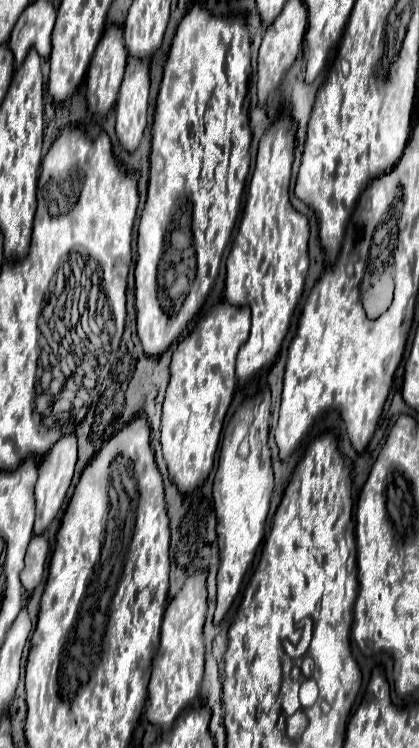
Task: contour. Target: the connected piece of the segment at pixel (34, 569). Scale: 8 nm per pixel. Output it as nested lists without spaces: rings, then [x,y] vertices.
[[[34,536],[28,544],[26,558],[24,558],[24,570],[22,570],[22,586],[32,592],[38,582],[44,576],[44,564],[48,556],[48,540],[44,536]]]

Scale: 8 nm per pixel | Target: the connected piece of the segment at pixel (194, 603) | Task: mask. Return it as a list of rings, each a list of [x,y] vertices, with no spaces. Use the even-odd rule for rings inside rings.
[[[198,570],[186,578],[180,592],[166,606],[162,628],[160,628],[160,648],[152,662],[152,676],[148,684],[148,720],[170,730],[176,716],[188,706],[188,702],[198,694],[202,672],[204,672],[204,622],[206,622],[206,570]]]

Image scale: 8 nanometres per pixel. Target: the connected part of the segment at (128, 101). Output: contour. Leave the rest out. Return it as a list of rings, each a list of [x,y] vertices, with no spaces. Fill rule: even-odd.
[[[130,56],[116,100],[116,136],[120,140],[120,146],[128,152],[138,148],[142,132],[146,128],[148,90],[148,62]]]

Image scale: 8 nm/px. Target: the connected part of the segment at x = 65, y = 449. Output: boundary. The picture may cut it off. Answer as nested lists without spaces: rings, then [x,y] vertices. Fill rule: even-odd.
[[[66,434],[44,456],[38,466],[38,482],[34,488],[36,522],[34,534],[42,534],[62,508],[76,466],[76,436]]]

